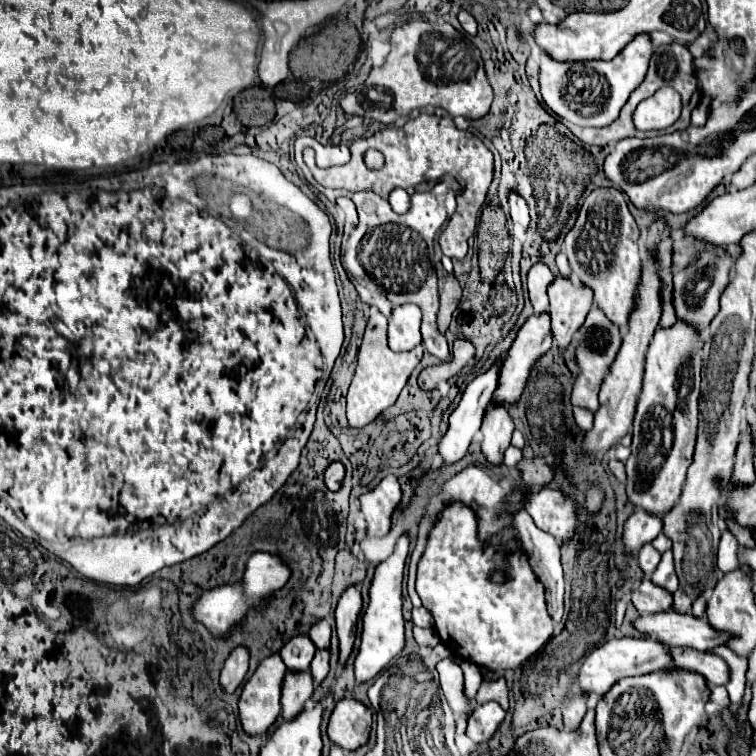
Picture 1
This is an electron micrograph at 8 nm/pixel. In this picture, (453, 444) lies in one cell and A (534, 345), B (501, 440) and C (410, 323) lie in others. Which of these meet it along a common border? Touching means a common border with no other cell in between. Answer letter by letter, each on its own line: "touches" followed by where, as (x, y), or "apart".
A: touches (498, 378)
B: touches (483, 416)
C: apart

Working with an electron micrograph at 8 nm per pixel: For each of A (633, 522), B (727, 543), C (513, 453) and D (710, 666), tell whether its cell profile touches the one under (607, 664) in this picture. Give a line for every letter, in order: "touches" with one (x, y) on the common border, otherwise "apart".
A: apart
B: apart
C: apart
D: touches (670, 656)

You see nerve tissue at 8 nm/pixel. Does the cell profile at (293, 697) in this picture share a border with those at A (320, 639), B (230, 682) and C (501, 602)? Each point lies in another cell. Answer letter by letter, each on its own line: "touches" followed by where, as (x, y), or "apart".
A: apart
B: apart
C: apart

